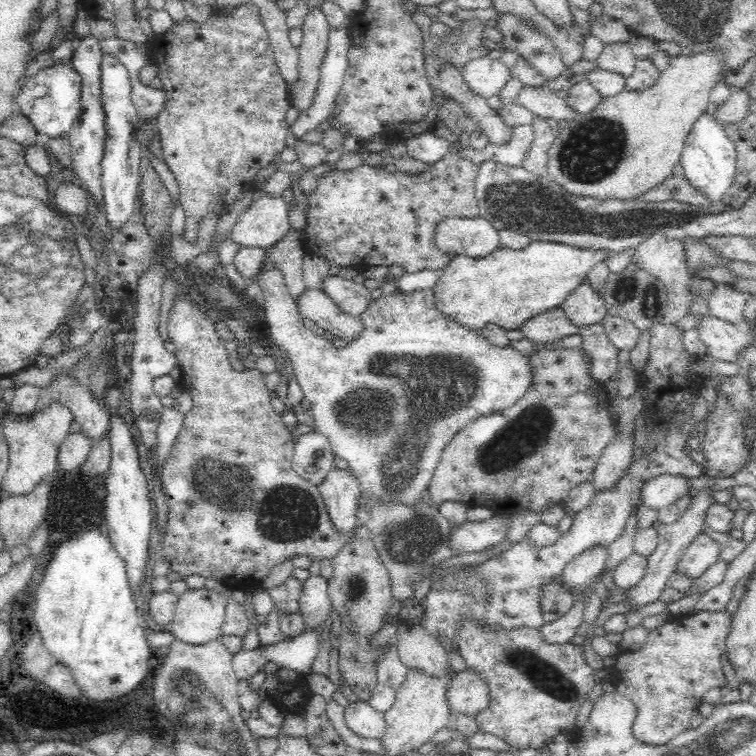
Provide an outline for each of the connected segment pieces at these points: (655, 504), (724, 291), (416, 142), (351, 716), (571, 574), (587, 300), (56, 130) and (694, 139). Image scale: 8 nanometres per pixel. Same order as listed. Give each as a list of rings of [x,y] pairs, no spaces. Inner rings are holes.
[[[662,474],[650,478],[641,489],[640,505],[650,507],[654,510],[666,508],[674,504],[678,498],[693,491],[687,484],[687,478]]]
[[[715,283],[709,296],[708,308],[716,318],[736,324],[742,318],[748,299],[755,294],[739,291],[729,284]]]
[[[432,129],[420,134],[414,134],[403,140],[408,147],[407,156],[412,156],[422,162],[438,162],[450,152],[452,145],[445,136],[438,136]]]
[[[367,701],[346,703],[345,723],[360,738],[379,740],[385,730],[384,713],[377,711]]]
[[[596,547],[578,555],[563,568],[560,582],[569,588],[582,588],[590,583],[598,572],[602,571],[608,560],[608,549]]]
[[[585,280],[560,303],[564,316],[579,327],[602,323],[607,312],[605,300]]]
[[[56,62],[40,69],[36,75],[26,78],[16,96],[16,104],[23,115],[28,117],[36,130],[42,134],[62,136],[73,127],[81,111],[82,77],[68,62]]]
[[[701,114],[688,133],[679,164],[684,169],[684,178],[698,191],[704,193],[710,202],[717,203],[732,186],[736,174],[737,149],[730,141],[724,125],[714,116]]]

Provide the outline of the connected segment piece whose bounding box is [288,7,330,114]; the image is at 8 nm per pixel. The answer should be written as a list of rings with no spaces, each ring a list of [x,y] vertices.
[[[319,7],[306,16],[299,50],[299,77],[288,85],[288,100],[298,114],[313,105],[320,69],[326,54],[326,38],[330,25]]]

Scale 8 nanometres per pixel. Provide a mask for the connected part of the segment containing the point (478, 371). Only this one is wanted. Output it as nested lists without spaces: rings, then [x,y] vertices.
[[[266,260],[257,275],[259,276],[259,285],[265,294],[265,322],[270,332],[267,335],[268,346],[278,350],[286,359],[290,359],[292,373],[294,373],[295,380],[302,390],[302,396],[311,405],[309,411],[314,418],[316,427],[314,431],[326,436],[334,456],[346,460],[348,470],[351,471],[349,474],[352,474],[353,478],[359,483],[360,497],[362,497],[362,503],[364,503],[366,509],[371,509],[376,505],[387,505],[388,503],[402,503],[402,505],[410,505],[410,507],[424,503],[430,482],[432,482],[434,472],[436,472],[440,462],[442,451],[454,438],[454,435],[476,418],[489,416],[496,412],[500,413],[504,408],[510,408],[512,404],[515,404],[521,398],[522,394],[529,390],[532,383],[533,375],[530,364],[527,362],[527,356],[522,356],[520,352],[510,346],[493,346],[488,343],[488,340],[480,331],[466,328],[459,322],[443,316],[441,309],[437,307],[433,288],[414,290],[408,293],[396,291],[372,299],[370,304],[366,306],[366,310],[358,316],[358,319],[362,321],[361,334],[358,334],[357,338],[348,341],[344,348],[335,348],[332,340],[324,338],[323,335],[316,335],[313,331],[304,327],[303,318],[298,314],[296,308],[296,301],[288,292],[282,273],[278,269],[268,269],[268,260]]]

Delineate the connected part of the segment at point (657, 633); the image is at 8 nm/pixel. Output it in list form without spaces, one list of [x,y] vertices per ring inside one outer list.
[[[726,610],[720,612],[695,611],[682,620],[666,622],[649,630],[646,642],[634,651],[621,650],[615,657],[615,692],[622,694],[634,705],[636,718],[632,722],[632,737],[646,745],[665,745],[681,732],[692,728],[692,718],[698,712],[703,699],[711,688],[720,684],[733,684],[731,677],[722,670],[721,656],[726,650],[726,639],[731,630],[731,616]]]

